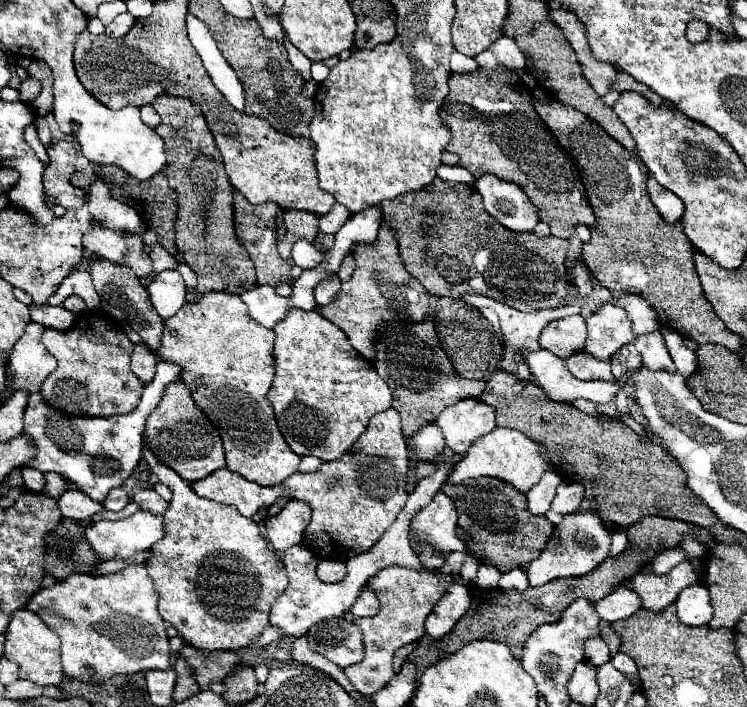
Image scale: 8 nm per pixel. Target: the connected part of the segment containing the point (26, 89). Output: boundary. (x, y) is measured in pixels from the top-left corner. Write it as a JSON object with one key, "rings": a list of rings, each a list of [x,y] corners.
{"rings":[[[27,75],[27,79],[23,79],[19,85],[19,101],[31,105],[35,101],[35,97],[39,95],[39,91],[41,91],[41,83],[35,77]]]}

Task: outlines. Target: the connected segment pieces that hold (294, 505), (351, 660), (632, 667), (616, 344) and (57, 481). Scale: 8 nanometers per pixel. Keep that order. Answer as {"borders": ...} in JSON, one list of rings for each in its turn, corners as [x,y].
{"borders":[[[[303,501],[287,503],[279,515],[267,521],[265,529],[271,545],[277,551],[285,551],[293,545],[299,545],[303,539],[303,531],[311,521],[311,507]]],[[[347,617],[315,623],[307,631],[307,641],[315,653],[327,657],[341,669],[363,661],[363,635]]],[[[617,653],[617,655],[611,659],[611,663],[613,663],[621,673],[625,673],[625,675],[629,675],[629,677],[637,677],[637,665],[635,665],[635,661],[633,661],[631,657],[627,657],[625,653]]],[[[603,305],[587,319],[585,353],[599,361],[611,359],[623,345],[635,341],[631,319],[623,307]]],[[[45,473],[45,479],[47,479],[47,485],[45,485],[43,493],[49,495],[49,497],[59,499],[65,493],[65,479],[57,473]]]]}

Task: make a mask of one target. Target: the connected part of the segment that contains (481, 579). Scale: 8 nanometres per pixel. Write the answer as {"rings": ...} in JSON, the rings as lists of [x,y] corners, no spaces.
{"rings":[[[479,565],[475,585],[481,587],[481,589],[493,589],[493,587],[497,587],[499,577],[501,577],[501,573],[495,567],[491,567],[491,565]]]}

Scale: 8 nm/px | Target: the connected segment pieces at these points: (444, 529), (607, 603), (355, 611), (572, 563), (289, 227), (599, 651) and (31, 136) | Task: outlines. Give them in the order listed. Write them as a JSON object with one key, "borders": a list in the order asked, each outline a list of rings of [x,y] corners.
{"borders":[[[[437,493],[427,507],[415,513],[409,523],[415,541],[411,541],[413,551],[419,555],[419,545],[431,547],[435,553],[445,555],[461,549],[463,541],[457,537],[457,511],[445,493]]],[[[619,585],[613,593],[603,597],[601,601],[597,601],[595,609],[605,621],[615,623],[619,619],[631,617],[637,609],[641,609],[639,603],[641,603],[641,599],[639,599],[639,595],[635,591],[631,591],[625,585]]],[[[363,587],[359,597],[357,597],[357,603],[351,607],[349,615],[353,615],[355,619],[357,617],[373,617],[377,611],[379,611],[377,595],[369,587]]],[[[581,511],[581,513],[571,513],[563,517],[563,521],[555,527],[553,537],[541,551],[541,555],[529,565],[527,575],[529,575],[529,585],[539,587],[545,585],[553,579],[561,577],[581,577],[591,573],[609,553],[611,545],[611,531],[607,525],[601,521],[601,517],[595,511]]],[[[285,211],[281,221],[285,225],[285,235],[277,237],[277,251],[283,259],[291,257],[291,247],[297,239],[307,239],[313,243],[319,233],[319,217],[307,211]]],[[[591,639],[589,645],[585,645],[585,657],[595,667],[599,667],[599,665],[603,665],[603,663],[607,663],[611,659],[609,649],[603,643],[603,639]]],[[[29,125],[29,127],[25,129],[23,137],[25,137],[25,141],[33,147],[33,151],[37,153],[37,157],[47,165],[47,163],[49,163],[49,157],[47,157],[47,151],[45,151],[45,147],[41,145],[41,141],[39,141],[39,137],[37,137],[37,129],[35,129],[35,125]]]]}

